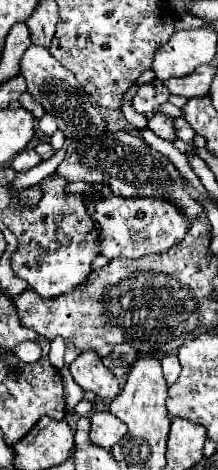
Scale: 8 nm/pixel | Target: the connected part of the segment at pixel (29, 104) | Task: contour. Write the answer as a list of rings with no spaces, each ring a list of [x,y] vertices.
[[[24,92],[22,94],[22,98],[18,98],[22,104],[24,104],[24,108],[26,110],[30,110],[32,114],[34,114],[34,118],[42,118],[44,116],[44,110],[40,108],[40,104],[34,100],[34,98],[30,98],[30,94],[28,92]]]

